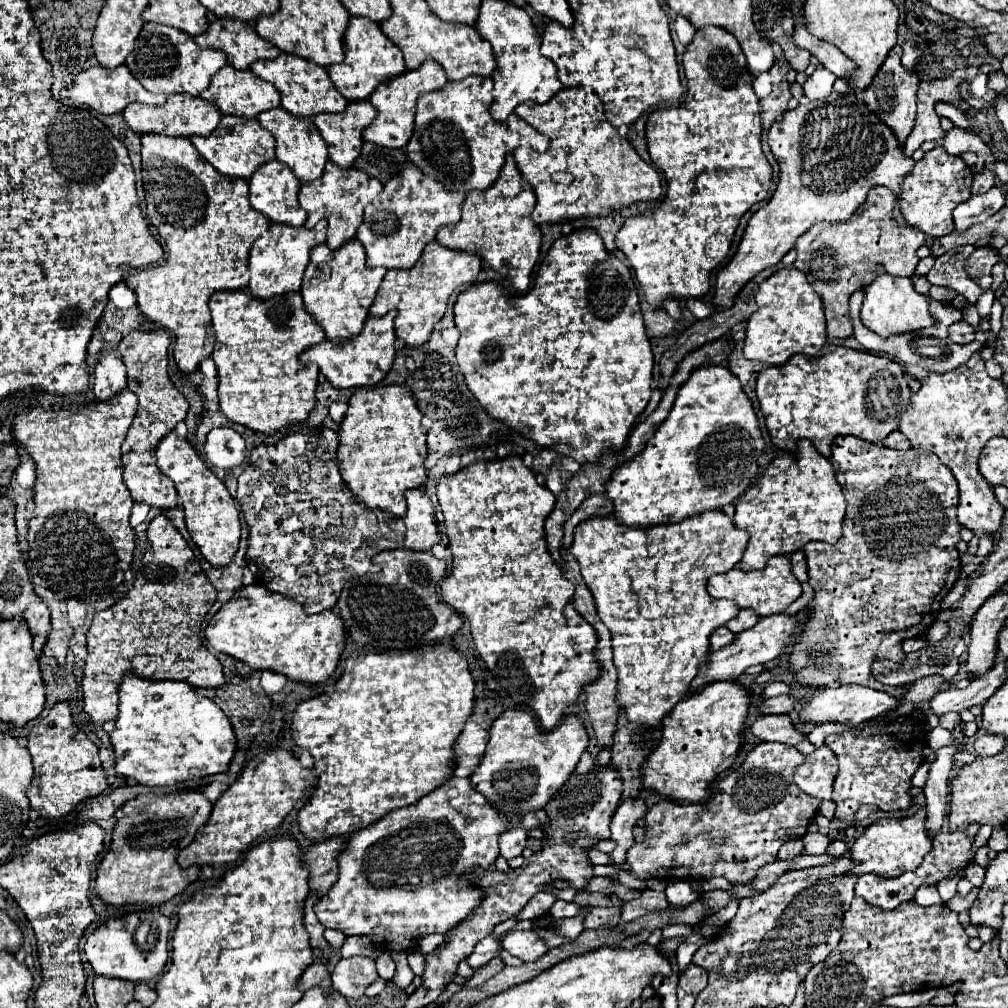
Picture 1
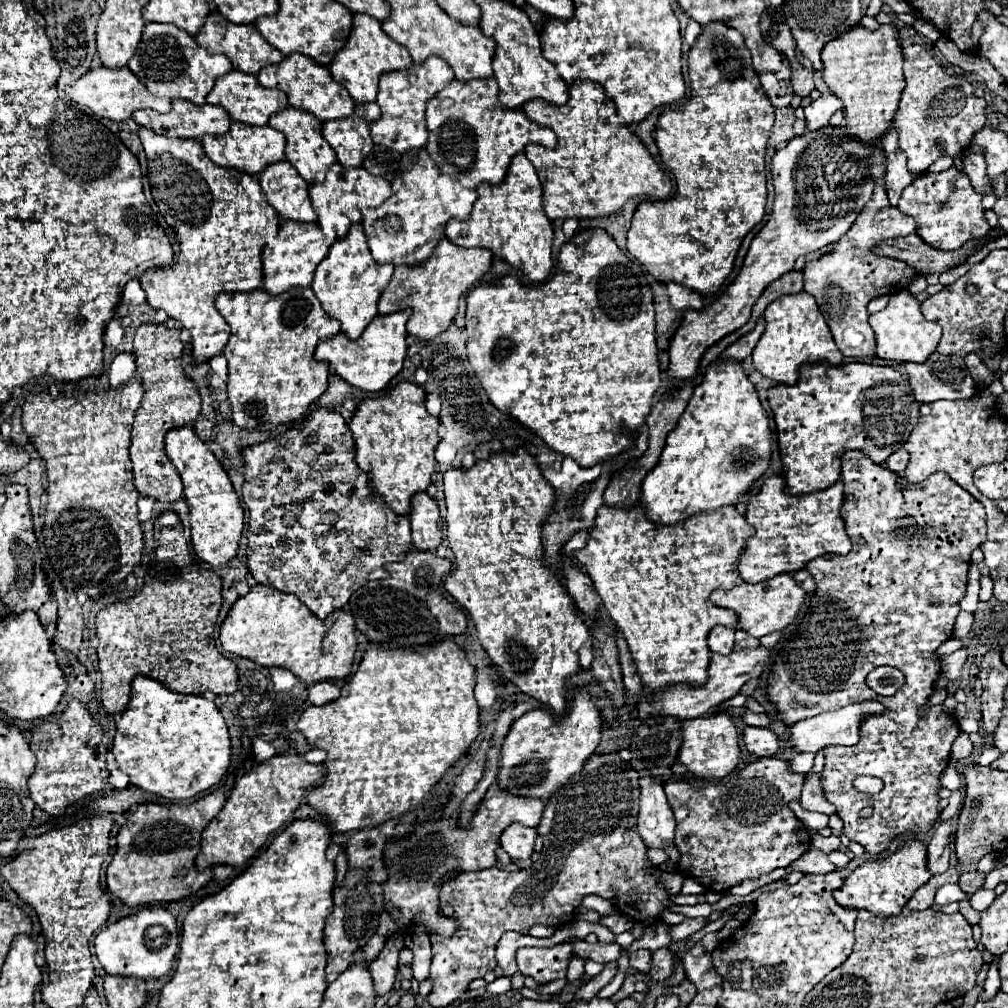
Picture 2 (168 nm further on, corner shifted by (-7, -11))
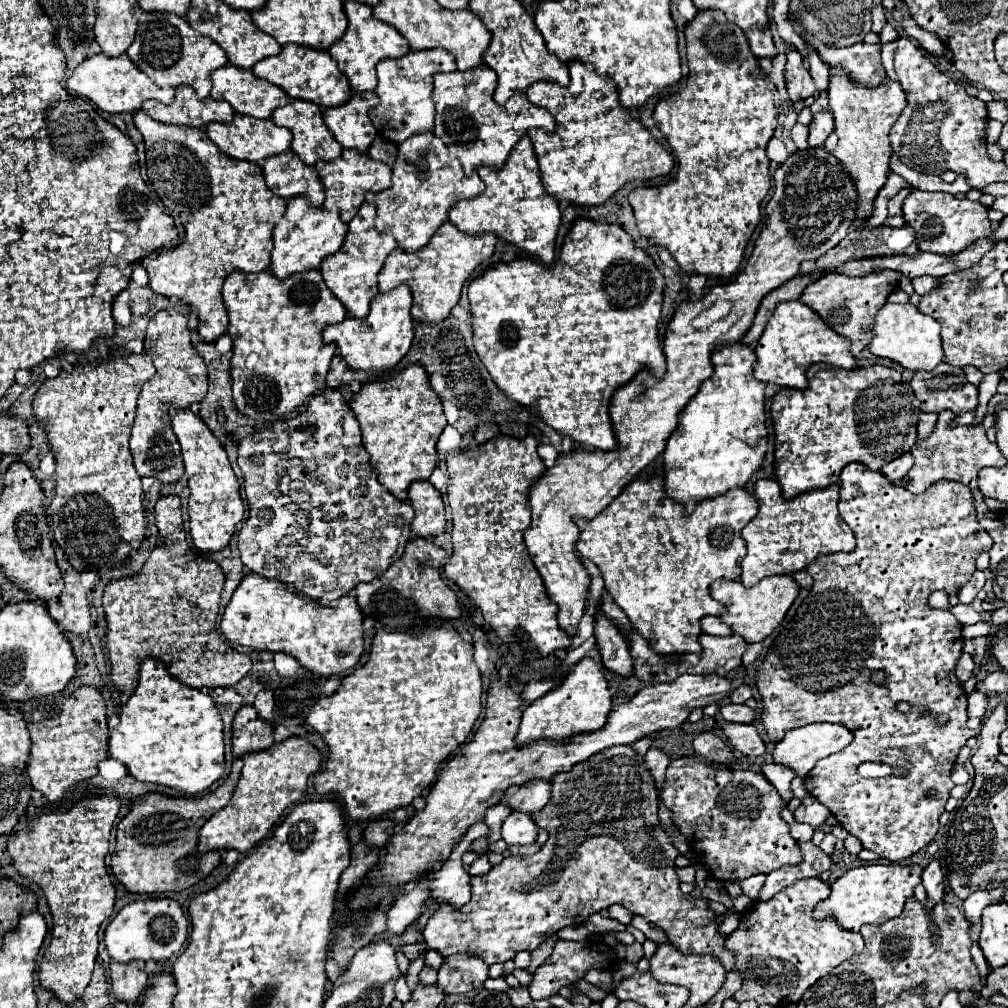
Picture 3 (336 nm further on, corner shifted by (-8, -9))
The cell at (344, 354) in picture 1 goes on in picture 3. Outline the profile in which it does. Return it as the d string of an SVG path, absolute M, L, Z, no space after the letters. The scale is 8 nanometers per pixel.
M400 285L388 293L378 293L372 301L372 309L366 319L352 319L346 317L344 323L326 327L322 333L324 343L336 343L340 349L342 359L354 371L370 371L370 373L384 373L394 369L400 359L410 351L412 337L414 337L414 321L410 317L412 307L412 293L408 287Z

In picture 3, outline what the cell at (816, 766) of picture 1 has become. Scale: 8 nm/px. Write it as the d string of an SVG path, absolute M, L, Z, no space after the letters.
M812 795L806 797L800 807L794 811L794 819L798 823L808 823L812 827L820 827L824 825L824 821L830 817L828 807L824 807L820 801L816 801Z

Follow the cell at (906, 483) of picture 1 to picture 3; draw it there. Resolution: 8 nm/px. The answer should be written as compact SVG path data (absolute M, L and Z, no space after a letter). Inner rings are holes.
M848 463L844 469L842 469L842 475L840 475L840 501L838 501L838 511L840 511L840 517L846 521L846 525L852 527L852 533L856 537L856 549L852 552L838 552L830 553L830 555L818 555L810 565L808 565L808 573L812 575L814 579L814 585L808 593L808 597L804 599L804 603L798 607L794 619L790 619L790 623L778 633L778 637L774 639L774 643L770 645L770 651L768 655L764 657L762 665L758 667L756 671L756 687L762 695L762 723L764 723L764 729L770 737L770 741L780 741L784 737L786 731L798 727L798 725L808 725L812 721L828 721L828 723L842 723L846 725L852 733L854 733L854 743L844 747L842 751L834 753L821 759L815 765L815 767L806 775L806 789L822 803L826 805L834 817L838 819L838 823L854 837L858 837L862 841L862 847L868 849L868 851L874 851L878 857L882 859L888 859L888 861L900 861L900 859L906 859L914 853L918 853L922 847L926 847L936 831L938 831L938 817L944 813L944 805L950 797L950 789L954 787L952 779L950 779L950 771L954 767L954 761L956 761L956 755L960 751L960 747L976 735L976 731L968 729L966 727L966 693L962 691L956 675L954 675L954 665L962 653L962 625L956 621L956 617L950 613L950 611L936 611L936 609L930 609L928 607L928 595L936 589L942 589L948 593L950 597L950 605L956 605L958 603L958 589L972 577L972 573L976 571L976 557L978 553L982 551L988 551L992 547L992 537L982 529L982 525L978 523L976 519L976 505L974 505L974 497L972 497L972 491L968 487L964 487L962 483L958 481L948 481L948 479L942 479L934 485L930 485L924 493L920 495L914 495L910 493L908 489L902 489L902 487L894 487L890 483L890 479L880 473L880 471L870 471L866 465L862 463ZM874 669L884 669L886 675L888 675L888 681L884 685L884 691L858 691L858 687L870 683L870 673ZM898 701L906 701L910 703L910 711L908 713L898 713L896 711L896 703ZM938 715L946 715L950 723L930 723L932 717L938 717ZM864 761L878 761L878 763L886 763L890 767L900 767L900 769L906 769L908 773L902 775L902 777L896 777L896 775L888 775L888 777L878 777L878 779L864 779L858 775L856 767Z

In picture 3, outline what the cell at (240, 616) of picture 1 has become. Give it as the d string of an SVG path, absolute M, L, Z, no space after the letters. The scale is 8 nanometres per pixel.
M254 573L244 577L238 591L232 595L224 609L220 629L234 645L292 655L302 667L324 677L354 669L364 653L362 613L354 595L344 595L332 605L320 607L292 585L276 579L270 581Z

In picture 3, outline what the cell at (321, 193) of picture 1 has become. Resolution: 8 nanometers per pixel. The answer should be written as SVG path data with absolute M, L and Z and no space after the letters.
M344 149L340 159L332 161L332 163L318 163L316 171L318 171L322 187L324 187L325 204L323 206L325 207L327 203L328 205L336 203L336 206L339 207L340 218L345 223L350 222L364 201L370 201L372 195L392 187L388 165L368 159L368 155L352 151L352 149Z

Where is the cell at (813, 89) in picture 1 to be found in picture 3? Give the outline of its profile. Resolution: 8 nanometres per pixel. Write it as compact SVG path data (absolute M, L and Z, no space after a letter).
M830 109L820 111L820 113L814 113L814 115L812 115L812 121L810 121L808 145L810 145L810 147L824 145L824 141L826 141L826 137L830 135L832 129L834 129L834 117L832 117L832 111L830 111Z

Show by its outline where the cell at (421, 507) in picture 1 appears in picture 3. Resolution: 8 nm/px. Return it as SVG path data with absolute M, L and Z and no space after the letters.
M418 481L412 483L408 499L414 509L414 521L410 525L414 535L424 539L434 539L436 535L442 535L446 529L446 517L440 493L428 481Z

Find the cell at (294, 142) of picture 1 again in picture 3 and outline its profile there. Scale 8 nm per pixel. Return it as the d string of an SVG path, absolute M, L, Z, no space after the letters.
M292 99L288 105L278 107L272 113L272 121L280 127L292 131L294 139L290 149L306 163L316 165L322 161L322 141L324 141L324 161L330 163L340 157L342 147L336 143L334 135L322 121L322 109L310 101Z

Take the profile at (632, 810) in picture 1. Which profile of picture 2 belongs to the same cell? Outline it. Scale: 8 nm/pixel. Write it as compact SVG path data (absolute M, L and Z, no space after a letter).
M641 773L641 811L637 819L637 833L643 837L645 845L663 847L675 845L675 817L667 803L663 785L649 773Z

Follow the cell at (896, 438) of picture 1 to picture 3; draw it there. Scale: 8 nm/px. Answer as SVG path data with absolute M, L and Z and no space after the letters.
M906 453L906 455L900 455L898 459L886 463L886 467L882 469L882 473L884 473L890 481L896 481L896 479L904 477L904 475L910 471L912 465L914 465L914 459L912 459L910 453Z

